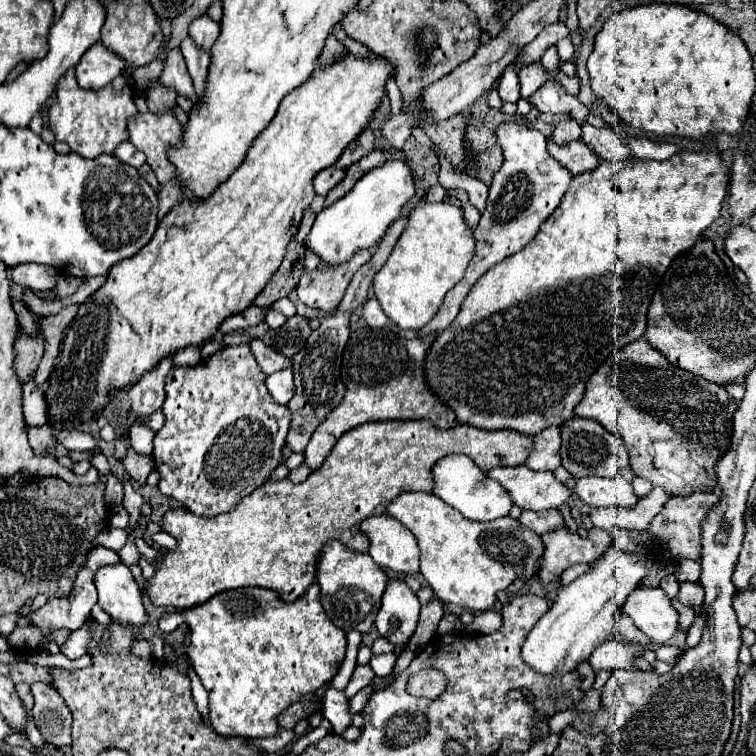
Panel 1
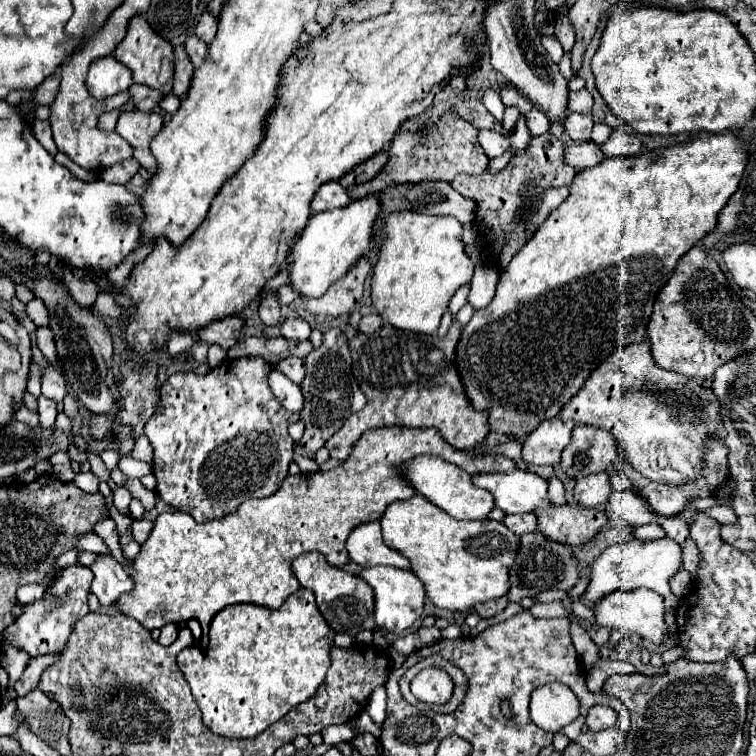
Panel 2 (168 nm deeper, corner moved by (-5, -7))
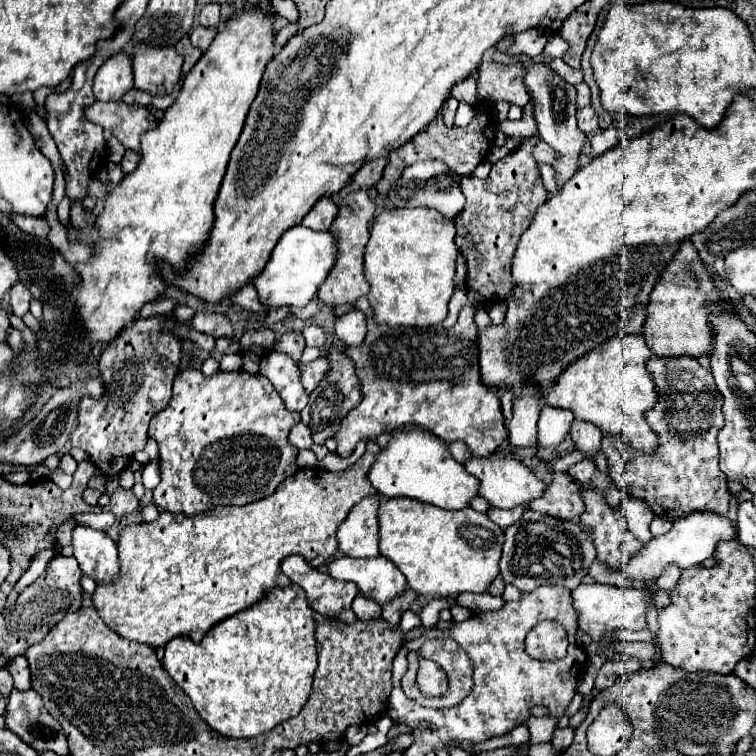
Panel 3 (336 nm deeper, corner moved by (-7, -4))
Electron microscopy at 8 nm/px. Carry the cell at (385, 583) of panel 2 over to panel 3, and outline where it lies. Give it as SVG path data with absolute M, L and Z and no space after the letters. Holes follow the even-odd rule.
M337 557L329 565L329 575L341 581L357 583L359 591L379 605L391 603L407 591L407 579L385 557L353 559Z

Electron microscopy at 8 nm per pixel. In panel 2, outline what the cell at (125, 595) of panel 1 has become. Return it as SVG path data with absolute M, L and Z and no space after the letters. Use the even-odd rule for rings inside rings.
M99 554L89 568L95 574L91 592L101 600L103 606L113 608L113 602L133 588L133 580L129 578L127 570L111 554Z

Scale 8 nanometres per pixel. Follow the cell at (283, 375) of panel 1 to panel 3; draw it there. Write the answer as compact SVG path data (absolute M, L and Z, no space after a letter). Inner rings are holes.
M277 351L267 353L265 359L261 359L259 373L273 383L287 409L301 411L307 405L307 391L303 391L299 381L299 365L289 355Z

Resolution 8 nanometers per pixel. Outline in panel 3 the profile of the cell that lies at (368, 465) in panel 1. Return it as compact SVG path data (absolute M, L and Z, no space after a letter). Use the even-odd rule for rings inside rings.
M371 439L367 441L367 449L363 453L363 457L353 463L349 469L345 471L339 471L339 473L331 473L331 471L325 471L325 469L299 469L295 475L287 477L281 485L279 485L279 491L275 491L275 495L267 495L267 499L259 499L259 503L247 503L243 507L215 507L203 515L177 515L177 513L169 513L169 511L163 511L159 515L159 519L151 521L151 523L137 523L137 525L127 525L123 531L121 531L121 539L119 539L119 563L121 563L121 579L117 583L97 583L97 589L93 593L93 603L95 603L95 609L99 613L99 617L113 629L117 631L119 635L127 637L127 639L133 639L133 641L139 641L139 643L147 643L151 645L153 649L157 647L163 647L167 641L171 641L173 637L179 637L179 635L187 635L191 637L194 642L199 643L201 639L207 635L207 631L219 623L221 619L227 619L247 607L251 607L253 603L259 603L263 597L265 597L265 591L271 591L275 587L289 587L291 581L283 575L281 571L281 561L287 557L287 555L301 555L305 557L305 561L311 565L311 567L321 567L325 565L327 561L331 561L337 553L337 527L345 521L345 517L349 515L349 511L365 497L373 497L373 495L379 495L379 491L375 491L367 479L367 471L371 469L371 465L375 463L377 455L379 455L379 445Z

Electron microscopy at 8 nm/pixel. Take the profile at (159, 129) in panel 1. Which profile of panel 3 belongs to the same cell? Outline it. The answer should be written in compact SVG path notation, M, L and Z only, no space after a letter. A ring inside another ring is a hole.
M95 101L87 107L87 119L109 129L131 151L139 151L141 135L157 127L157 119L149 107L127 105L123 101Z

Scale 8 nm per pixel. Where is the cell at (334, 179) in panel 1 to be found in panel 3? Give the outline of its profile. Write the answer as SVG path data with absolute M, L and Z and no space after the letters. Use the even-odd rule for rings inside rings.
M321 197L313 209L307 213L307 217L303 219L303 225L305 227L311 227L311 229L317 229L317 231L323 231L323 229L329 229L331 223L335 221L335 215L339 213L339 207L333 203L331 197Z

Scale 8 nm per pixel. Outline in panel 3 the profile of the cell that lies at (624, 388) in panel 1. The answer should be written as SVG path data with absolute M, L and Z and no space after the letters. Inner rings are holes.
M617 335L587 353L583 359L571 363L547 395L547 403L551 407L573 411L581 421L599 425L603 435L623 437L623 441L639 453L653 455L659 447L659 437L645 421L645 411L655 407L659 393L655 391L655 383L647 371L649 355L651 349L643 335Z

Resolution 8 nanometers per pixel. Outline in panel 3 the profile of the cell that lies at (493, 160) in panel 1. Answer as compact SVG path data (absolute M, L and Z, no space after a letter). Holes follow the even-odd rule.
M539 135L525 139L511 155L503 157L491 167L491 173L487 179L477 179L477 177L463 177L461 179L461 191L467 197L463 213L455 217L455 227L457 227L457 247L467 259L467 287L477 289L483 299L489 303L495 299L505 299L509 291L513 289L513 279L511 279L511 259L517 247L519 237L529 229L531 219L535 217L535 211L547 201L547 191L541 181L541 173L537 167L537 161L533 157L533 149L539 143Z

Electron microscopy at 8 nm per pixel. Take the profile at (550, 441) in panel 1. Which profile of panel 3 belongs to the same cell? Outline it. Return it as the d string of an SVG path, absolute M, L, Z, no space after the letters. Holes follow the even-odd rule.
M543 405L537 422L537 445L543 449L557 449L571 431L573 413L567 409L559 409Z

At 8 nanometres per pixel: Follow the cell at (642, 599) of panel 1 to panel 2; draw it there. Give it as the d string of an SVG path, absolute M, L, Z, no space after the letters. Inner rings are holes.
M615 590L593 604L593 614L597 626L607 626L613 630L627 630L641 638L647 638L655 644L663 642L665 632L665 604L663 596L653 590Z

